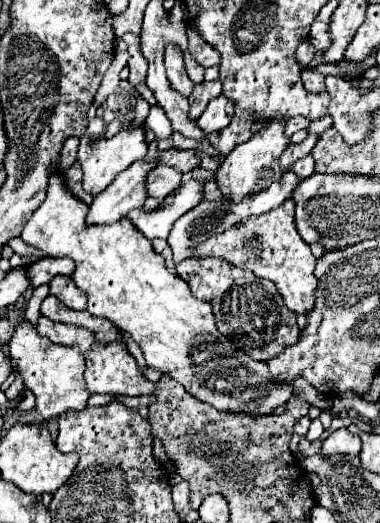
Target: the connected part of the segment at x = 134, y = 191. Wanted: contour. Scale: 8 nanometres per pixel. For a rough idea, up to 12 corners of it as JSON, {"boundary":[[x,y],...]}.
{"boundary":[[159,158],[137,160],[89,206],[87,226],[111,224],[147,200]]}

